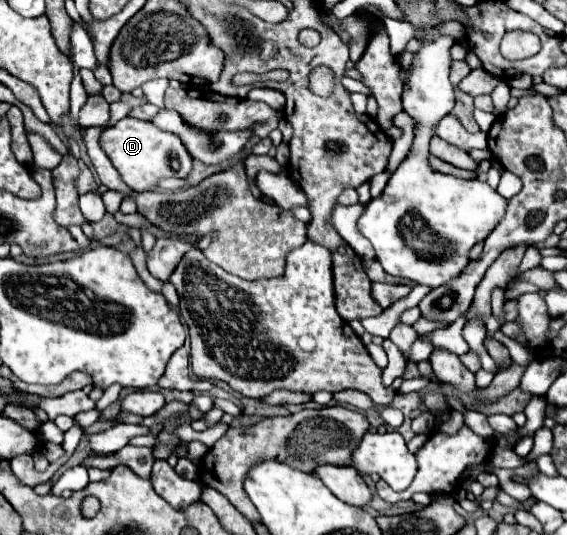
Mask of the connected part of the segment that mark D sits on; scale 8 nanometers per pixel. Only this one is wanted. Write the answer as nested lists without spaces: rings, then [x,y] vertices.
[[[126,117],[102,133],[100,145],[122,175],[124,183],[134,191],[148,191],[156,187],[158,179],[186,177],[192,169],[192,157],[188,155],[180,137],[174,137],[174,133],[170,131],[158,129],[150,121]]]

